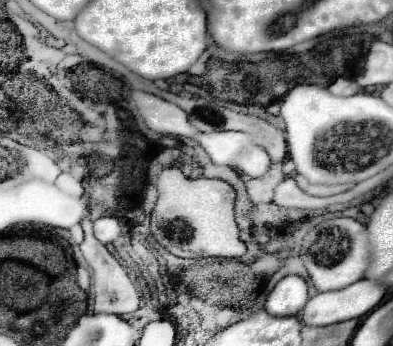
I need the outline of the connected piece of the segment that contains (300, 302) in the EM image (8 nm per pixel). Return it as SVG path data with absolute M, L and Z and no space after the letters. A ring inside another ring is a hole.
M286 276L282 278L270 296L266 298L264 308L272 316L298 316L308 302L308 286L300 276Z

